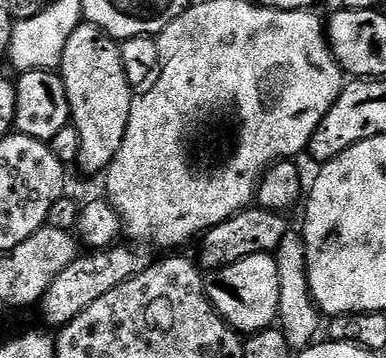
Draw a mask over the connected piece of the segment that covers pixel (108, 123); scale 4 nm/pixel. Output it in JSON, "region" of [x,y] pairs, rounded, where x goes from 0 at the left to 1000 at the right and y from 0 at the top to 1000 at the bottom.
{"region":[[[215,64],[174,115],[153,196],[163,232],[174,243],[179,279],[179,324],[184,346],[205,366],[205,433],[197,458],[210,461],[220,483],[269,486],[298,444],[308,411],[319,411],[319,377],[329,377],[329,344],[339,332],[339,304],[350,251],[329,221],[329,198],[319,187],[313,131],[290,103],[280,103],[251,70]]]}

